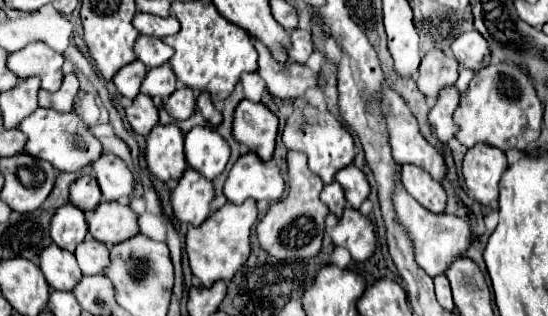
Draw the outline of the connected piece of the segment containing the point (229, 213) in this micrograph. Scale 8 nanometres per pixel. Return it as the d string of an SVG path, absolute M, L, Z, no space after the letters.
M245 200L243 204L227 202L223 208L213 212L201 226L189 226L185 250L189 258L189 266L193 276L201 280L203 286L211 286L217 280L231 280L235 272L247 262L249 258L249 234L257 220L257 206L255 200Z

